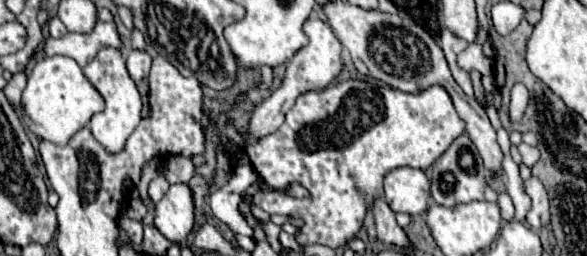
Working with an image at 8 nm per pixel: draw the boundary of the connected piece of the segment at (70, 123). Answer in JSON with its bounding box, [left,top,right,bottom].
[22,56,104,146]

